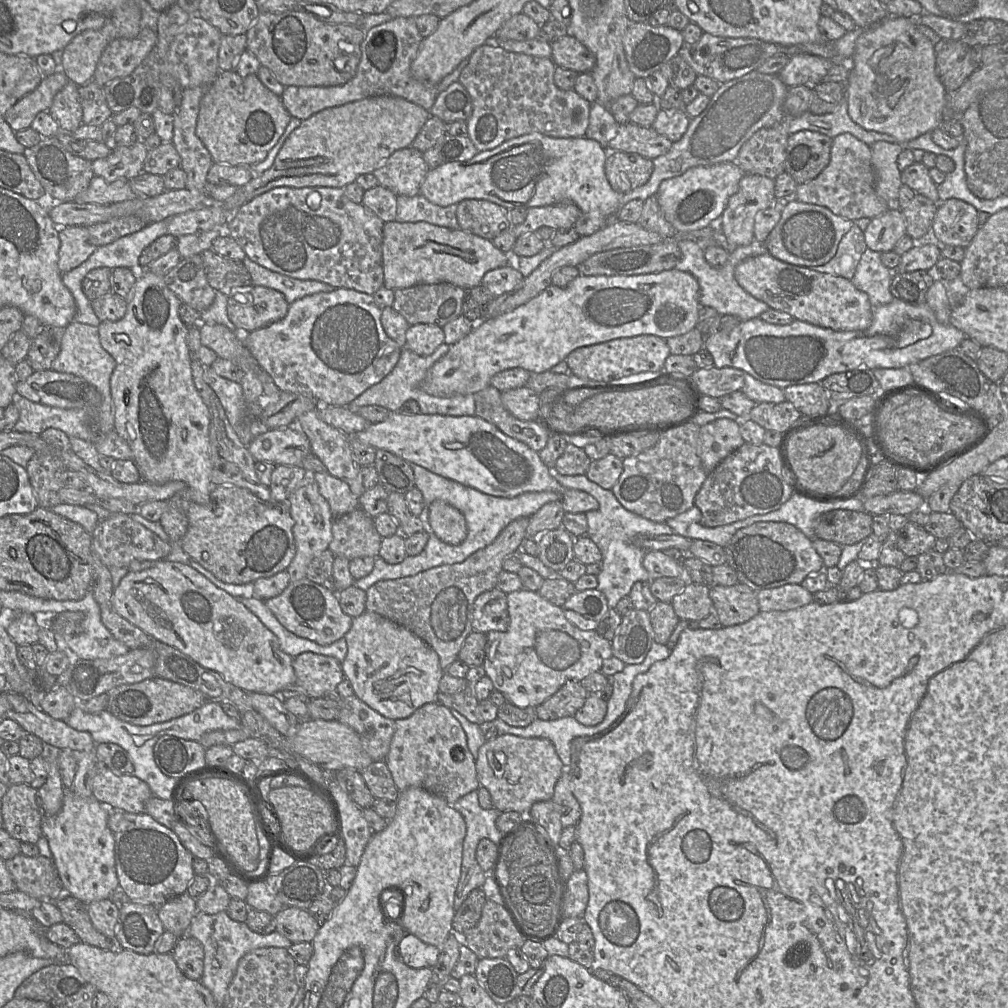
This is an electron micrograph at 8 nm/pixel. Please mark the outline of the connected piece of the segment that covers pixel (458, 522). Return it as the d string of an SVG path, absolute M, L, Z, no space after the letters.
M435 500L430 504L428 521L437 538L448 545L459 545L467 536L463 514L444 501Z

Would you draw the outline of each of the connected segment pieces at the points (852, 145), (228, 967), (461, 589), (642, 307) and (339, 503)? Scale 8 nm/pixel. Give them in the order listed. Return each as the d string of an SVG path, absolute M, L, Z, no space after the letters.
M850 133L832 139L831 158L827 167L809 182L798 184L795 199L827 207L835 215L850 220L875 218L890 209L875 189L871 148Z
M226 911L213 915L197 912L186 935L198 939L203 945L204 970L200 981L203 986L211 992L216 1004L219 1006L223 1006L224 1004L238 962L244 955L255 949L265 947L282 947L289 949L293 944L288 938L276 930L267 935L254 932L249 929L245 922L232 920Z
M520 517L508 524L488 546L474 552L461 563L446 564L422 571L414 576L380 580L366 590L366 611L377 613L401 625L432 647L439 656L440 666L445 671L458 658L458 653L467 638L474 631L472 627L473 604L483 592L496 586L505 558L516 555L520 544L527 538L529 517Z
M675 268L639 275L579 275L565 287L550 284L514 310L476 323L468 335L450 345L448 352L430 368L421 388L436 397L475 394L489 386L491 378L500 371L510 368L523 368L530 373L549 371L579 347L642 334L663 339L685 334L698 325L699 309L697 279Z
M328 472L309 474L313 475L314 480L318 484L320 494L329 504L332 522L336 517L360 508L358 498L352 494L346 482L332 476Z

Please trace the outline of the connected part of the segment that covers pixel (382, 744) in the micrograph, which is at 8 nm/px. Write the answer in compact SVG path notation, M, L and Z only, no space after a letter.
M356 695L338 697L338 720L353 728L373 761L385 760L395 732L395 720L386 718Z

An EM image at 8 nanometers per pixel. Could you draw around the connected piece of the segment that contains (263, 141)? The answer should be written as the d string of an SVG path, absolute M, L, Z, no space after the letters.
M235 70L220 71L200 100L196 134L210 152L214 163L253 166L263 161L277 144L290 118L281 97L264 86L256 74L241 76Z

